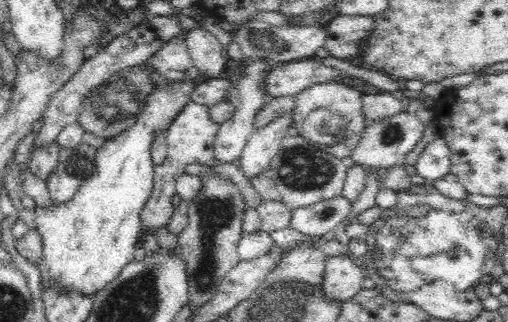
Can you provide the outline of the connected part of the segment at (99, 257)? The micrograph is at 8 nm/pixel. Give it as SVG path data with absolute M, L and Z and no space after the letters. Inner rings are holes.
M192 79L189 81L184 81L181 83L171 83L165 88L161 89L161 87L155 87L154 92L147 96L147 102L145 102L143 110L141 110L139 114L139 118L135 121L135 124L131 125L131 128L127 128L123 132L119 133L119 136L113 136L112 138L106 139L103 145L100 148L97 148L97 152L95 152L95 166L93 172L91 172L91 176L88 176L78 188L75 196L69 202L66 203L58 203L49 205L48 207L39 207L35 206L34 214L35 214L35 222L36 229L42 238L42 259L38 264L40 268L40 274L42 279L42 286L45 287L55 287L57 291L63 291L63 293L79 293L79 295L83 295L83 297L91 297L101 289L105 288L109 282L115 280L117 276L119 276L119 272L123 270L123 266L125 264L129 264L133 259L133 254L135 254L135 246L140 245L140 232L141 228L141 211L145 206L147 199L150 197L150 194L153 190L154 185L154 162L152 161L151 154L151 143L154 142L155 133L159 129L167 130L168 126L171 124L172 120L182 111L182 108L187 106L190 100L190 94L195 92L195 88L199 86L200 80Z

